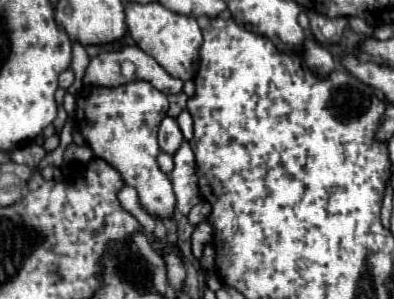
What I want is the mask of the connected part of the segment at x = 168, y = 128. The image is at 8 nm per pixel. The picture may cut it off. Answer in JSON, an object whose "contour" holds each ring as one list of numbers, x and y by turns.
{"contour":[[166,117,160,123,160,131,158,131,158,145,160,145,160,149,164,153,168,153,168,155,174,155,178,151,180,143,182,143,182,133,178,129,176,119]]}

